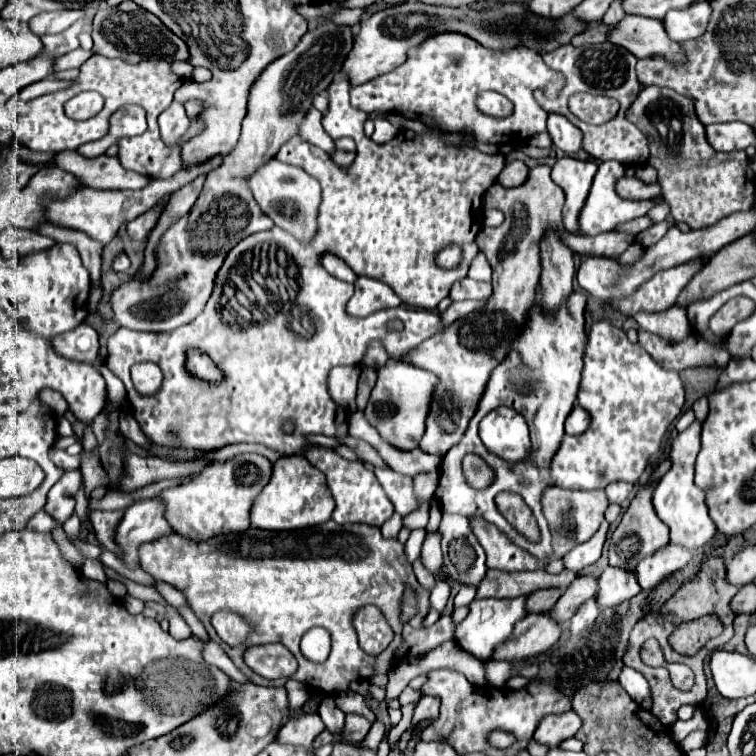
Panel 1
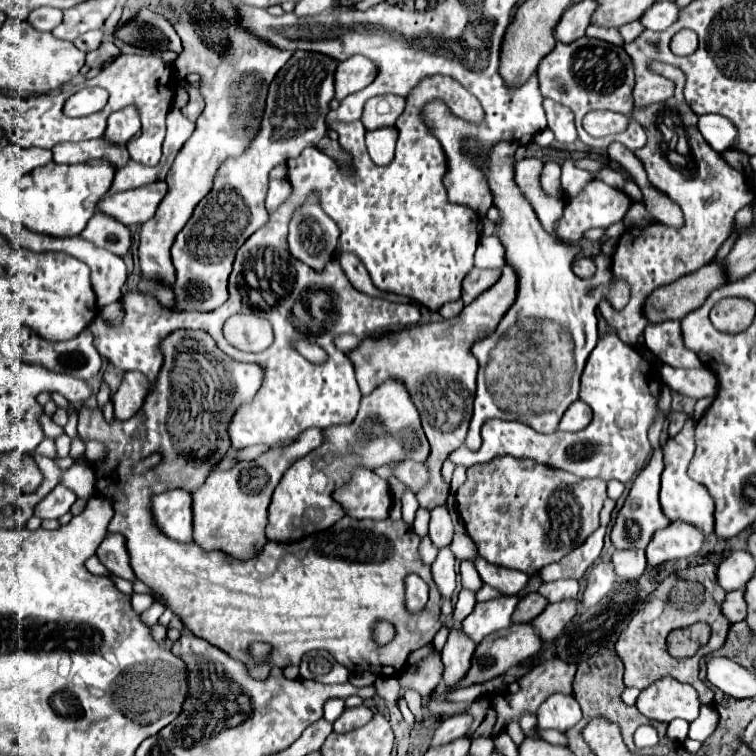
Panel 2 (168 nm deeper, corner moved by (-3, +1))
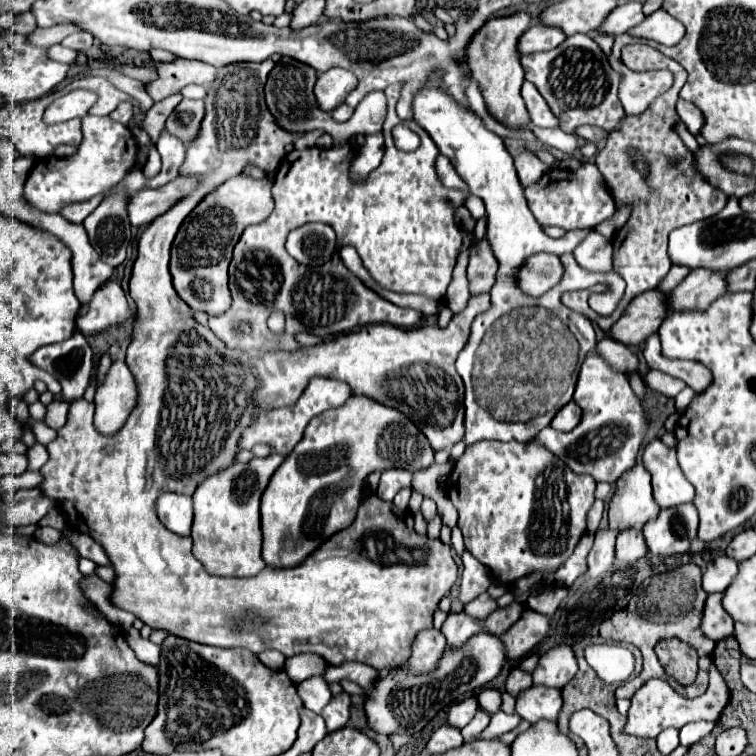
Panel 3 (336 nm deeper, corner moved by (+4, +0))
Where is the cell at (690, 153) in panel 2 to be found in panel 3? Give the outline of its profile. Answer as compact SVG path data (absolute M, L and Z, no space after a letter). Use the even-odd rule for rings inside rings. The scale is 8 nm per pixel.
M645 50L645 52L639 60L641 62L639 68L641 70L667 68L673 72L675 84L671 86L671 90L667 90L665 94L655 98L643 114L625 116L621 126L617 130L609 132L605 148L601 152L597 152L595 164L599 166L599 172L603 174L603 178L607 182L607 188L615 200L615 206L631 208L631 216L629 216L627 224L613 238L613 270L625 280L625 284L627 284L625 294L613 314L599 316L595 312L595 316L589 318L591 322L599 320L599 328L603 332L607 332L613 326L613 322L617 322L621 312L627 308L627 304L637 294L653 290L659 284L659 280L663 280L665 274L669 272L669 268L671 268L671 260L667 258L669 232L679 226L711 218L715 214L719 214L723 210L723 206L727 204L727 196L721 190L711 188L711 184L705 182L699 176L699 172L693 168L693 154L675 132L675 126L679 122L675 102L677 102L681 86L685 84L687 72L683 70L683 66L679 66L671 58L665 58L663 54L651 56L649 50ZM629 148L639 148L647 156L647 160L651 164L649 180L645 180L629 164L629 160L631 160L631 158L627 158Z

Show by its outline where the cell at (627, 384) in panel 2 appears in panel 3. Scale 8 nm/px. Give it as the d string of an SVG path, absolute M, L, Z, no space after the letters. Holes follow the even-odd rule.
M591 352L579 372L573 400L581 406L581 422L571 432L539 432L537 442L545 444L575 474L589 474L597 482L613 484L625 470L635 466L641 442L649 428L649 416L621 372L605 370L605 362Z

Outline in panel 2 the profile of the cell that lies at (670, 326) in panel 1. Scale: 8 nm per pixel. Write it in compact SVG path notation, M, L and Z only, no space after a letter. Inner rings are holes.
M662 321L648 325L644 329L644 341L646 347L662 361L672 367L702 367L704 363L698 359L698 355L684 347L682 333L680 333L680 321Z

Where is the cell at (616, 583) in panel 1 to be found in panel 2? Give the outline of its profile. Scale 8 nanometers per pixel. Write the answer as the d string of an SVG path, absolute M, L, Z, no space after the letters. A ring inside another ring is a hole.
M628 549L628 551L614 551L612 565L618 577L622 579L638 579L646 569L646 557L640 549Z

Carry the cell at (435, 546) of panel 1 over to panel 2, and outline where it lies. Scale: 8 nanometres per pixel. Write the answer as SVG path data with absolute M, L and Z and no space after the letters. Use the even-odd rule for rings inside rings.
M434 507L432 509L432 519L430 519L430 539L436 549L442 549L450 545L452 541L452 521L450 515L446 513L446 507Z

